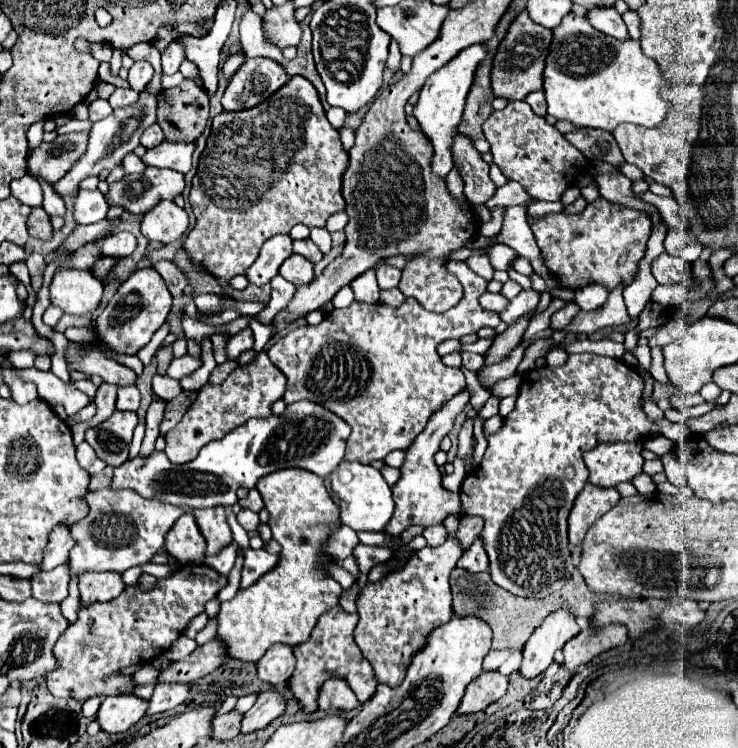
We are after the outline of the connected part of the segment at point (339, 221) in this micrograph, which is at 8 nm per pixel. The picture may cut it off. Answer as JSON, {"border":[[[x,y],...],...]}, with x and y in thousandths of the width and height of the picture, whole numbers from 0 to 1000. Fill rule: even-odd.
{"border":[[[467,282],[458,283],[446,290],[442,298],[442,306],[446,310],[466,306],[472,297],[472,289]]]}

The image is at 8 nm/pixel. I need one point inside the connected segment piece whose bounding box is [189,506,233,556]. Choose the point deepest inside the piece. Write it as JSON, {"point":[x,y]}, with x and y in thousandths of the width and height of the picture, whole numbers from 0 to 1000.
{"point":[289,702]}

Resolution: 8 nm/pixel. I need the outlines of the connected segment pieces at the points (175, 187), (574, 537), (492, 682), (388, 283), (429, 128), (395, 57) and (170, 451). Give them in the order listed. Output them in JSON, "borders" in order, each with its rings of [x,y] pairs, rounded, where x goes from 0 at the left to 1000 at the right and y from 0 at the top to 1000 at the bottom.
{"borders":[[[[196,225],[194,235],[186,233],[169,233],[161,243],[148,246],[148,257],[142,259],[145,275],[164,275],[167,281],[178,286],[196,286],[207,275],[213,275],[218,267],[234,267],[240,259],[248,257],[251,251],[251,235],[237,230],[237,227],[224,227],[224,225]]],[[[793,647],[790,658],[779,668],[779,679],[771,687],[771,725],[776,730],[785,730],[795,714],[795,709],[831,676],[836,676],[841,668],[839,658],[833,652],[820,655],[804,647]]],[[[654,898],[633,920],[630,933],[625,936],[625,944],[619,947],[619,955],[644,955],[657,949],[663,941],[684,930],[687,914],[690,914],[687,904],[676,898]]],[[[516,356],[511,364],[511,377],[514,377],[514,385],[516,388],[530,388],[541,380],[541,372],[543,372],[543,361],[533,358],[533,356]]],[[[641,59],[630,67],[625,67],[608,86],[587,96],[579,110],[573,112],[568,123],[568,134],[560,144],[560,155],[568,163],[570,176],[584,187],[587,193],[588,207],[584,213],[587,231],[596,238],[603,239],[608,227],[614,225],[614,209],[611,209],[611,195],[619,182],[619,168],[630,144],[630,128],[636,123],[636,115],[641,110],[641,99],[649,88],[649,83],[657,78],[657,61],[654,59]]],[[[530,53],[527,59],[527,78],[524,78],[524,91],[530,91],[533,96],[541,96],[541,80],[543,80],[543,70],[535,53]]],[[[354,471],[337,489],[318,492],[308,508],[297,516],[275,516],[267,535],[256,543],[245,564],[224,583],[224,607],[234,620],[251,620],[267,612],[270,602],[289,588],[299,588],[305,580],[332,567],[337,559],[367,556],[367,540],[386,524],[386,503],[370,489],[364,476]]]]}

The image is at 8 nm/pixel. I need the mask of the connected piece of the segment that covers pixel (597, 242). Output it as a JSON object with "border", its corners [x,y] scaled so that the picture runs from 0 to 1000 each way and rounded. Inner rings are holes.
{"border":[[[820,265],[795,273],[785,286],[738,286],[733,291],[714,289],[725,313],[733,345],[741,361],[755,372],[760,385],[785,388],[798,380],[814,380],[828,390],[836,382],[852,382],[866,364],[866,348],[874,342],[882,316],[882,289]]]}

